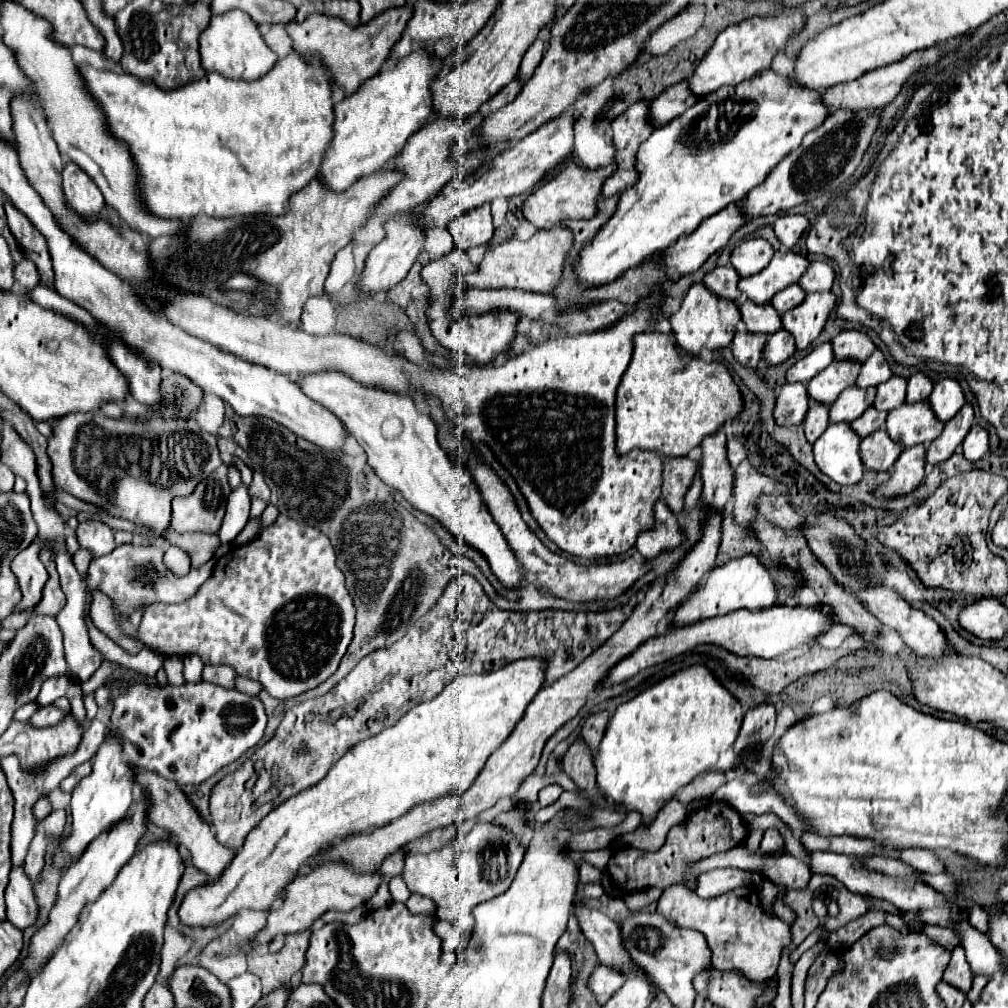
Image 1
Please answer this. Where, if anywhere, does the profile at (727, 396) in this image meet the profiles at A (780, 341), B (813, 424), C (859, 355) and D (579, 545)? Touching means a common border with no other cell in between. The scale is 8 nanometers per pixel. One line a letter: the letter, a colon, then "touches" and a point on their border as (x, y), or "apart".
A: apart
B: apart
C: apart
D: touches (614, 406)

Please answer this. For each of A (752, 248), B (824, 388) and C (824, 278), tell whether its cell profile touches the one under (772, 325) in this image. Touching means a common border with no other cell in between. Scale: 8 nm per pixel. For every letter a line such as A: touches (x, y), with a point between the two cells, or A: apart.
A: apart
B: apart
C: apart

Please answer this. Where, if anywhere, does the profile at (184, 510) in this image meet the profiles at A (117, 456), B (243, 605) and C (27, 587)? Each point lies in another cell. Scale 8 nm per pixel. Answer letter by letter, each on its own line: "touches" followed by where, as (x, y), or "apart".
A: touches (183, 496)
B: apart
C: apart

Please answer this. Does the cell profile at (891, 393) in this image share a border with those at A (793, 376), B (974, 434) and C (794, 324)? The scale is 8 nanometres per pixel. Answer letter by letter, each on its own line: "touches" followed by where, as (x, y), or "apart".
A: apart
B: apart
C: apart

